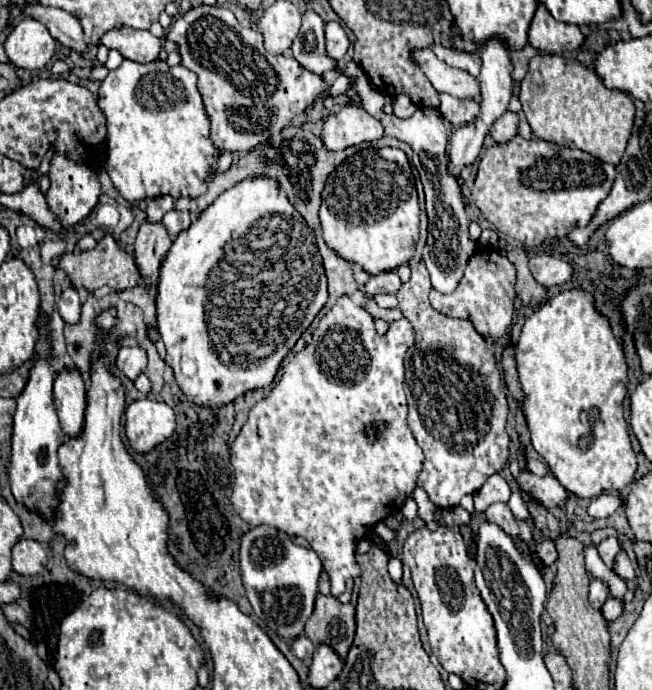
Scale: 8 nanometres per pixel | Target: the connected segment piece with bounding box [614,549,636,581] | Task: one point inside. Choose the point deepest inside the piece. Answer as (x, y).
(622, 563)

